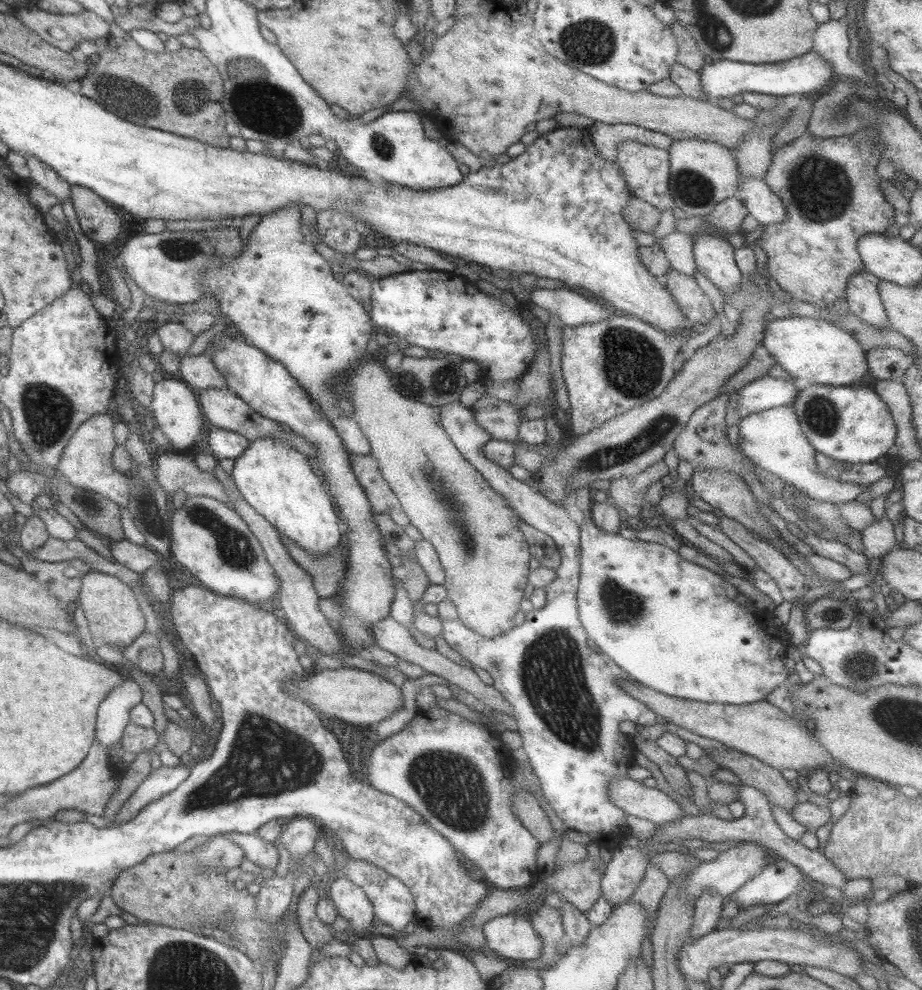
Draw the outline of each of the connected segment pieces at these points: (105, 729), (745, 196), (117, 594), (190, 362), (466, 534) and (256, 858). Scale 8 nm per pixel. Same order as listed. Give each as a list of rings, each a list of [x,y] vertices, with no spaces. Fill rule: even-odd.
[[[126,678],[100,704],[95,724],[95,740],[104,748],[114,746],[130,722],[130,710],[142,703],[142,687]]]
[[[764,179],[741,180],[736,197],[744,204],[749,215],[762,225],[780,224],[786,220],[786,205],[774,195]]]
[[[90,571],[86,573],[81,580],[81,591],[78,596],[78,604],[82,606],[85,612],[91,634],[102,638],[106,644],[126,648],[130,646],[130,644],[133,644],[140,635],[145,633],[146,620],[134,591],[116,576],[100,571]]]
[[[205,353],[181,355],[179,372],[175,377],[195,389],[227,388],[225,378],[214,366],[213,360]]]
[[[369,355],[353,374],[346,374],[344,392],[355,406],[356,424],[368,437],[371,454],[377,458],[380,472],[399,498],[411,525],[435,546],[445,570],[447,597],[456,606],[459,620],[483,638],[500,636],[515,628],[514,616],[520,610],[529,582],[532,555],[519,529],[524,522],[450,440],[440,422],[441,407],[402,396],[395,389],[390,371],[382,364],[380,356]]]
[[[237,832],[218,833],[217,836],[225,836],[243,851],[245,858],[254,862],[263,870],[274,868],[278,864],[278,849],[274,843],[266,842],[257,834],[242,834]]]

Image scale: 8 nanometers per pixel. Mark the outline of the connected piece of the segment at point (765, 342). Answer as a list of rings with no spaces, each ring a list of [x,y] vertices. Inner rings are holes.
[[[798,314],[783,318],[771,318],[764,327],[761,344],[784,370],[802,384],[858,385],[868,373],[862,345],[849,333],[831,322]]]

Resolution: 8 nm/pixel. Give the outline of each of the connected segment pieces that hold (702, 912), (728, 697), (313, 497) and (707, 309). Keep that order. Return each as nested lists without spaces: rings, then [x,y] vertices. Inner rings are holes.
[[[704,889],[694,904],[694,922],[687,942],[700,938],[715,930],[721,920],[724,897],[710,889]]]
[[[580,488],[575,493],[577,502],[584,511],[584,517],[579,527],[581,529],[581,575],[577,592],[579,620],[584,626],[587,638],[592,639],[594,644],[598,645],[598,649],[606,654],[623,673],[630,676],[633,681],[640,682],[640,684],[648,686],[657,692],[662,692],[662,694],[702,703],[732,705],[756,703],[767,700],[768,694],[772,693],[776,688],[789,685],[788,676],[790,673],[786,670],[783,659],[785,658],[786,648],[793,646],[793,644],[788,635],[787,626],[775,623],[776,618],[771,609],[756,608],[752,599],[746,597],[727,581],[724,581],[718,573],[684,559],[678,551],[671,549],[669,546],[638,538],[635,540],[626,539],[618,533],[607,533],[599,526],[596,526],[596,523],[592,520],[590,503],[594,501],[592,498],[594,489]]]
[[[274,437],[254,439],[235,459],[231,477],[245,501],[258,514],[264,516],[280,534],[319,557],[340,545],[342,531],[338,528],[340,520],[332,507],[330,494],[308,459],[283,440]]]
[[[672,269],[665,275],[666,288],[675,303],[682,307],[691,324],[695,322],[709,323],[718,316],[713,307],[711,298],[706,296],[692,276]]]

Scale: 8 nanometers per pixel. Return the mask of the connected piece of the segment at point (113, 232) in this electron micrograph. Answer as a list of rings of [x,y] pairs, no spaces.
[[[72,185],[72,204],[84,234],[92,241],[110,244],[122,230],[118,212],[98,194],[82,186]]]

